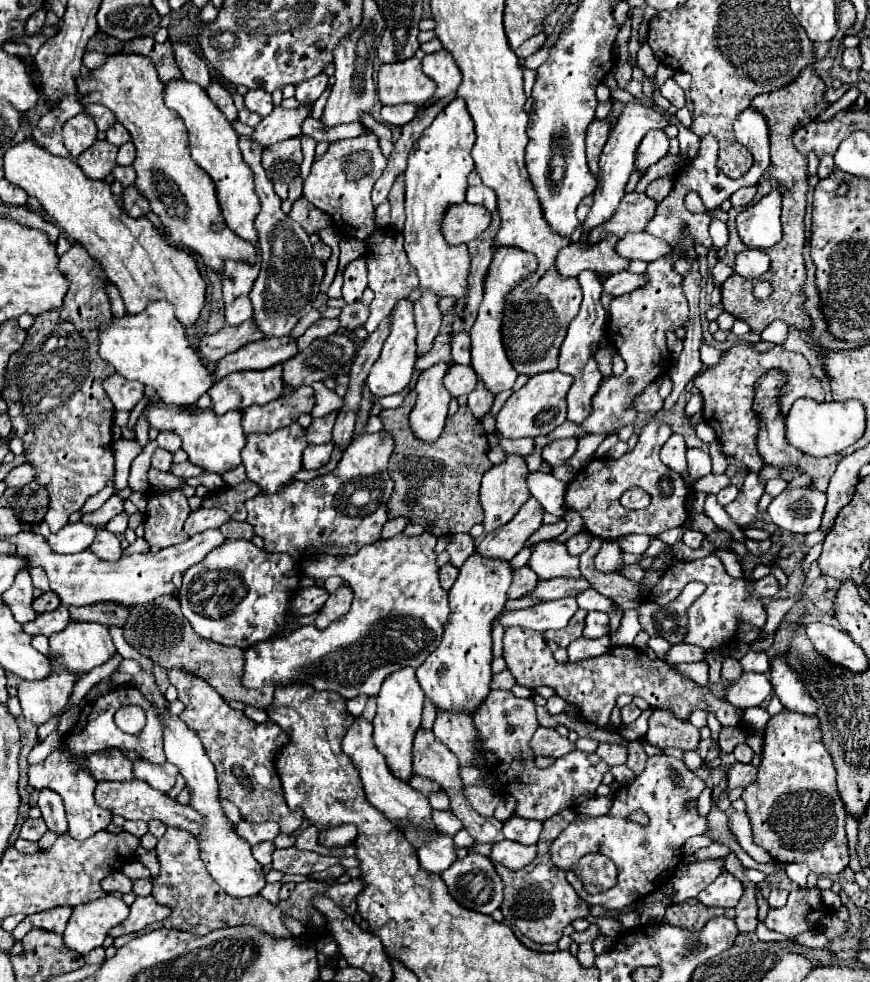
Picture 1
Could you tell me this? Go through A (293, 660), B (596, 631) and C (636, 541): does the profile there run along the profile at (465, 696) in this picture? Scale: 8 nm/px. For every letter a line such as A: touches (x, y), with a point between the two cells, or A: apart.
A: touches (443, 630)
B: apart
C: apart

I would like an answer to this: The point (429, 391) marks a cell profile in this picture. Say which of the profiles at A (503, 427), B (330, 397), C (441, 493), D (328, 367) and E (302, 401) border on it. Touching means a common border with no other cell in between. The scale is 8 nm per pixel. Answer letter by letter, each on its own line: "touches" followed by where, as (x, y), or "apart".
A: apart
B: apart
C: touches (413, 432)
D: apart
E: apart

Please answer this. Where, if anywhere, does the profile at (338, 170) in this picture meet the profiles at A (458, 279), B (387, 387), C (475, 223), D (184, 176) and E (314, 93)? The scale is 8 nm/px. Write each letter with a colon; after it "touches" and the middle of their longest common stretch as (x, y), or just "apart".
A: touches (410, 264)
B: touches (395, 304)
C: apart
D: apart
E: apart

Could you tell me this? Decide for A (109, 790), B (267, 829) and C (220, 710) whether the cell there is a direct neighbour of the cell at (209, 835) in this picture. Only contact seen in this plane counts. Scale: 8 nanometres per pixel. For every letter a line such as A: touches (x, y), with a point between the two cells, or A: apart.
A: touches (199, 815)
B: touches (241, 836)
C: touches (205, 752)

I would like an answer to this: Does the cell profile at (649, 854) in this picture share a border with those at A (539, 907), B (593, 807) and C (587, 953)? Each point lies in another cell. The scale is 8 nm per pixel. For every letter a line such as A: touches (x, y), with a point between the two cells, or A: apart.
A: touches (562, 869)
B: touches (598, 815)
C: apart

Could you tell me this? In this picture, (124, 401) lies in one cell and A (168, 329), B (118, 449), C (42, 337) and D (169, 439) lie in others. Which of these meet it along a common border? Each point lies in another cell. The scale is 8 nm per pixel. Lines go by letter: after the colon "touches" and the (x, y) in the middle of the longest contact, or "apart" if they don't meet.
A: touches (130, 379)
B: apart
C: touches (106, 393)
D: apart

